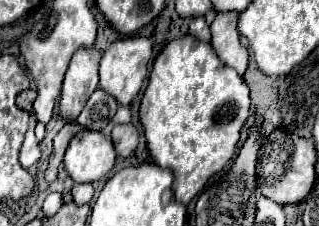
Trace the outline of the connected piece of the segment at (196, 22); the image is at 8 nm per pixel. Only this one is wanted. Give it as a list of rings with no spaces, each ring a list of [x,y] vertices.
[[[199,16],[199,18],[193,18],[191,24],[189,24],[189,34],[201,38],[203,42],[209,42],[211,32],[209,32],[209,24],[207,24],[207,20],[201,18],[201,16]]]

